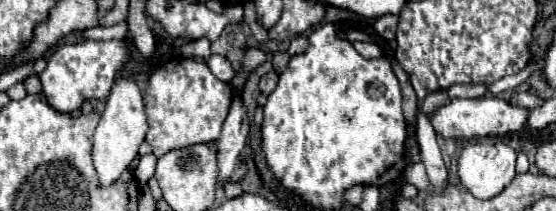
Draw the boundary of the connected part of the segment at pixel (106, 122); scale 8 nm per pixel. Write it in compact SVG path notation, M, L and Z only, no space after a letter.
M118 79L108 95L106 109L94 131L92 159L94 159L94 169L98 173L98 179L100 179L100 187L110 187L112 183L120 179L124 171L128 171L130 163L138 157L138 147L144 143L146 129L148 125L146 125L146 113L144 113L140 89L130 79Z

